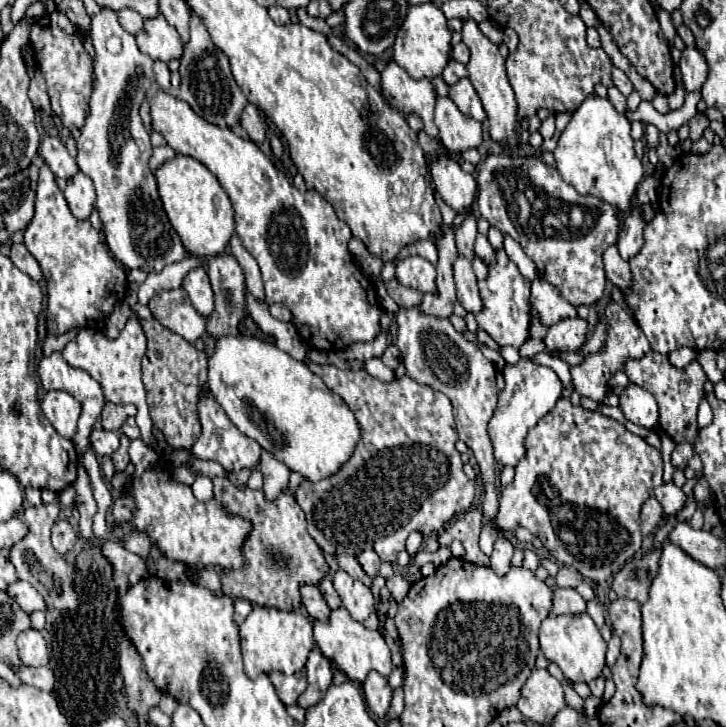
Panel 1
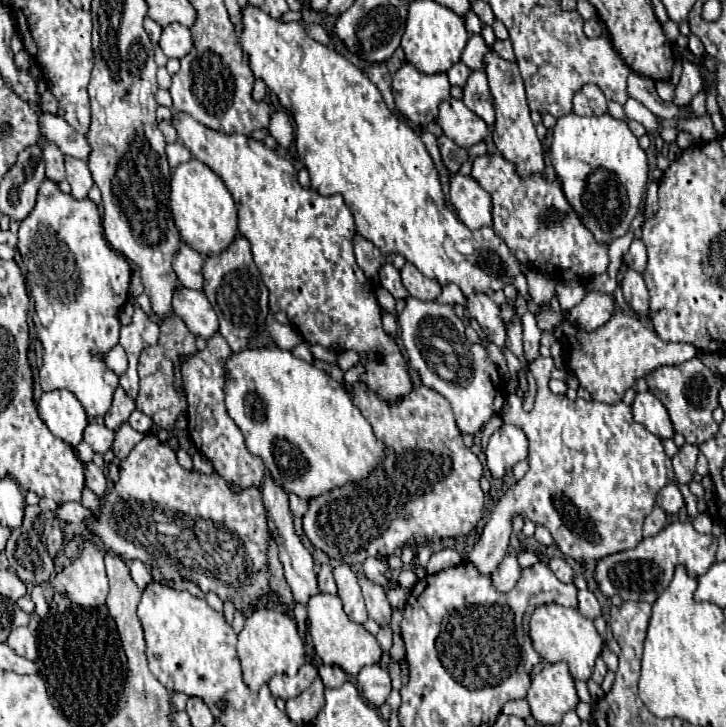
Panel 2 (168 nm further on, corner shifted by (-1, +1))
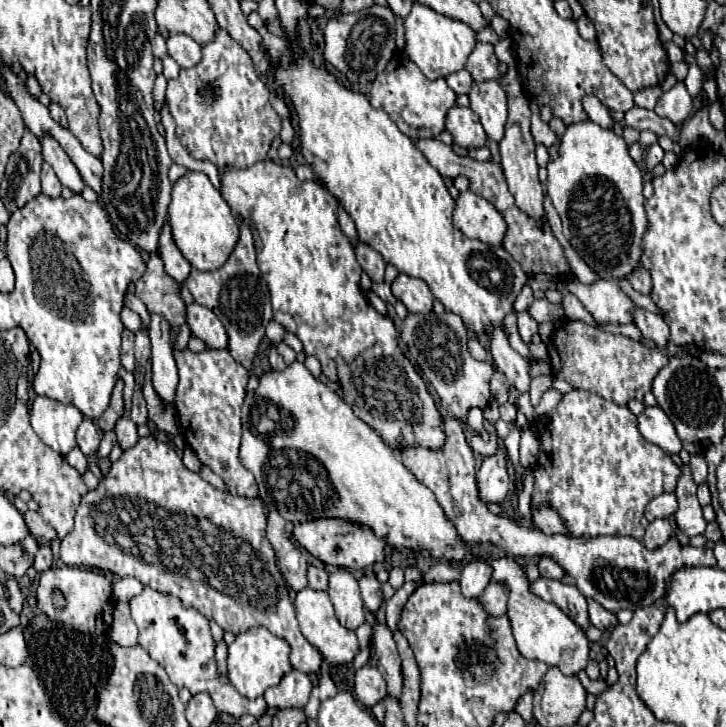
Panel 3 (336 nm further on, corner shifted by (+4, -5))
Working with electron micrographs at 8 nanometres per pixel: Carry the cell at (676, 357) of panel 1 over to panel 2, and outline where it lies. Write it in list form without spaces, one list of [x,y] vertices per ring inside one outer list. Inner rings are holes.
[[[618,312],[604,326],[594,332],[576,330],[580,348],[570,350],[568,370],[580,380],[594,400],[604,404],[616,404],[622,400],[624,392],[634,384],[636,378],[644,378],[648,372],[666,364],[682,364],[696,356],[696,348],[690,344],[666,344],[654,330],[646,328],[638,318]]]

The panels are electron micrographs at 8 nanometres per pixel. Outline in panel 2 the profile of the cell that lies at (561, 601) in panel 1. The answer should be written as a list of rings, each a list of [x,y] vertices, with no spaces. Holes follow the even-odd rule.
[[[578,590],[578,612],[590,620],[594,620],[596,616],[600,616],[600,604],[594,596],[594,592],[590,590]]]

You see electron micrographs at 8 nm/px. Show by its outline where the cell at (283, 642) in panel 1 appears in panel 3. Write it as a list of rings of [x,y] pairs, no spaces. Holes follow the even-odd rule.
[[[251,628],[243,634],[235,636],[235,642],[229,646],[229,658],[227,658],[227,668],[229,668],[229,682],[237,688],[239,694],[255,700],[261,696],[267,688],[277,686],[279,680],[291,670],[289,664],[289,644],[277,636],[273,636],[267,628]]]

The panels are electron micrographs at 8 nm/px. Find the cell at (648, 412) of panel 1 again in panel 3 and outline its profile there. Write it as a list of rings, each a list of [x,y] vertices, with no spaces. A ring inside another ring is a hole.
[[[647,406],[647,410],[639,416],[639,432],[645,440],[657,444],[667,454],[679,454],[683,448],[673,422],[659,406]]]

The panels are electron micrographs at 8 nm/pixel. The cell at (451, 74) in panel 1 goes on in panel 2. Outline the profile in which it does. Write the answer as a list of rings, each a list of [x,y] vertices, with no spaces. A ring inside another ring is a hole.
[[[456,62],[446,74],[448,74],[448,80],[454,84],[454,86],[464,86],[466,84],[466,78],[470,76],[470,68],[464,66],[462,62]]]

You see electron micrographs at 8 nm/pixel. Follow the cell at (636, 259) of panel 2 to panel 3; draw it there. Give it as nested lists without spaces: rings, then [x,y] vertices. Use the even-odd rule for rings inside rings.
[[[639,268],[637,272],[633,272],[633,274],[629,276],[629,282],[631,282],[631,286],[633,286],[637,292],[641,292],[641,294],[645,294],[645,296],[649,296],[651,290],[653,290],[651,276],[649,276],[649,272],[647,272],[645,268]]]

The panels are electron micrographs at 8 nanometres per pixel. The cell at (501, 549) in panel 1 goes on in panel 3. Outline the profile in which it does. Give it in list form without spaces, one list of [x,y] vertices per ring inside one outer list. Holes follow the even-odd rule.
[[[499,582],[489,584],[483,592],[483,596],[479,598],[479,602],[489,612],[489,616],[503,616],[507,612],[507,590],[505,590],[505,586]]]

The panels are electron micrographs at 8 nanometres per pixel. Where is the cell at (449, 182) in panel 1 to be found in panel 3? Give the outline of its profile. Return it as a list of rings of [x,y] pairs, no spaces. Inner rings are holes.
[[[471,190],[459,194],[453,222],[465,236],[489,246],[501,246],[507,232],[507,224],[495,206]]]

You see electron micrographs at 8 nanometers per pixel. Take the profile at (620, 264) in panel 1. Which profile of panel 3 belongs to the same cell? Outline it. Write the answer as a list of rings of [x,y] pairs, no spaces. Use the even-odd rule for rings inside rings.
[[[637,308],[635,310],[635,324],[643,332],[645,340],[653,342],[661,350],[667,346],[667,342],[669,342],[669,326],[661,316],[651,314],[651,312],[643,310],[643,308]]]

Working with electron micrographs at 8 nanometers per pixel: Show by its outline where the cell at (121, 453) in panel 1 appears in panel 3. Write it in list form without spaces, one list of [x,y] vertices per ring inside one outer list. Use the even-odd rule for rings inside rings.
[[[121,416],[117,420],[117,426],[115,426],[115,434],[117,434],[117,442],[123,450],[127,448],[133,448],[139,440],[139,434],[137,434],[137,424],[131,422],[127,416]]]

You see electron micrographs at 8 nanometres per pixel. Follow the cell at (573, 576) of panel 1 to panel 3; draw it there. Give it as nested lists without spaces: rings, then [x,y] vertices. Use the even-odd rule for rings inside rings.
[[[543,556],[543,558],[539,560],[539,572],[541,572],[541,576],[553,578],[553,580],[561,580],[561,578],[565,576],[563,568],[561,568],[555,560],[551,560],[551,558],[547,558],[547,556]]]

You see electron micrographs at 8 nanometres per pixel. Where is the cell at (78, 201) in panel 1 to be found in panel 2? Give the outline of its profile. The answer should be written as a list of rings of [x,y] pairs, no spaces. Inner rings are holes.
[[[66,156],[66,172],[68,172],[68,182],[72,186],[72,196],[78,200],[84,200],[90,192],[90,188],[94,186],[92,182],[92,174],[88,170],[88,164],[84,160],[78,158],[70,158]]]

